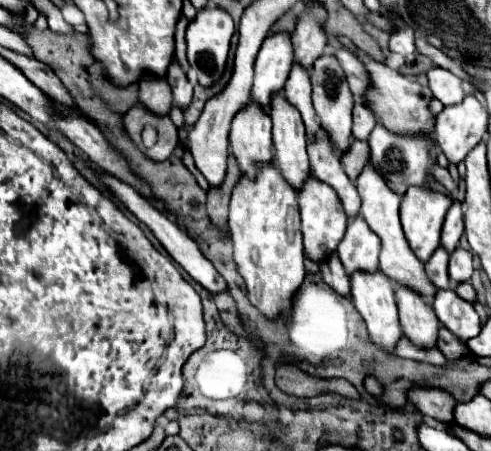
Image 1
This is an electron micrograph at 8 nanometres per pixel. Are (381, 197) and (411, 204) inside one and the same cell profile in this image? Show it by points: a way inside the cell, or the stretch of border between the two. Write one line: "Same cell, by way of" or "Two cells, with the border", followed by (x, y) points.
Two cells, with the border (401, 196), (399, 210), (401, 228), (404, 230), (409, 248), (412, 248), (416, 257), (424, 264)

